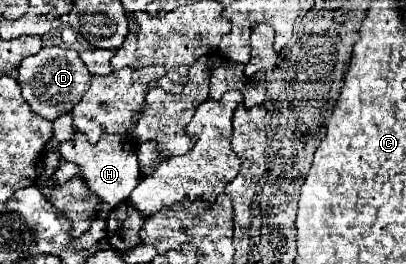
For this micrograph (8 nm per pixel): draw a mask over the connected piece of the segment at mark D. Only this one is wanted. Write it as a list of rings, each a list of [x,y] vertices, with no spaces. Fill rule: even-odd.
[[[44,46],[38,54],[24,58],[24,62],[18,68],[18,82],[22,86],[22,96],[28,102],[30,110],[44,118],[54,122],[54,118],[62,114],[70,114],[72,108],[80,102],[84,92],[90,86],[92,74],[80,60],[78,52],[72,48],[60,48],[60,46]]]

